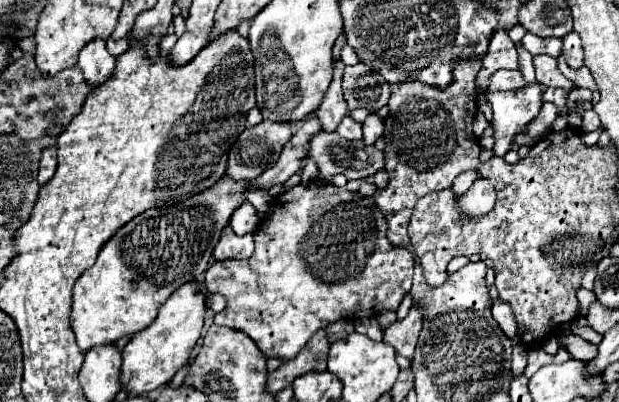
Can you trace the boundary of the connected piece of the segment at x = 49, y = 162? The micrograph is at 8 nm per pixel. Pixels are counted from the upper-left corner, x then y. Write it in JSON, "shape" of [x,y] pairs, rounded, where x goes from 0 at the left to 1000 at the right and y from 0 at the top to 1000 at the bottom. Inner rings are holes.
{"shape":[[[78,363],[68,378],[68,398],[65,398],[65,418],[61,418],[61,453],[74,458],[90,428],[90,368]]]}

